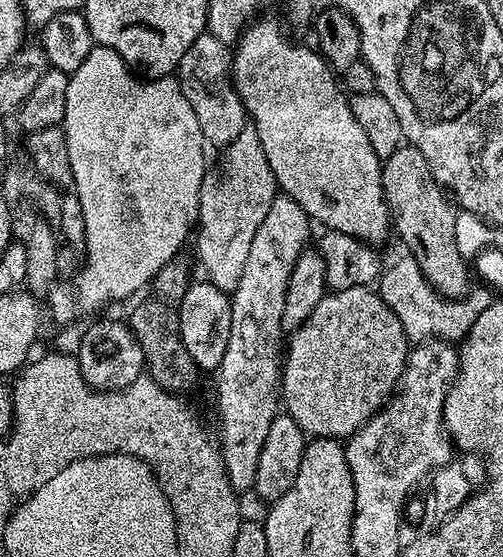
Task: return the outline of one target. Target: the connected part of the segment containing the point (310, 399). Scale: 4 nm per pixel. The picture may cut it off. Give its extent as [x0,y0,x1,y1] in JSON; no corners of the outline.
[282,286,410,440]

